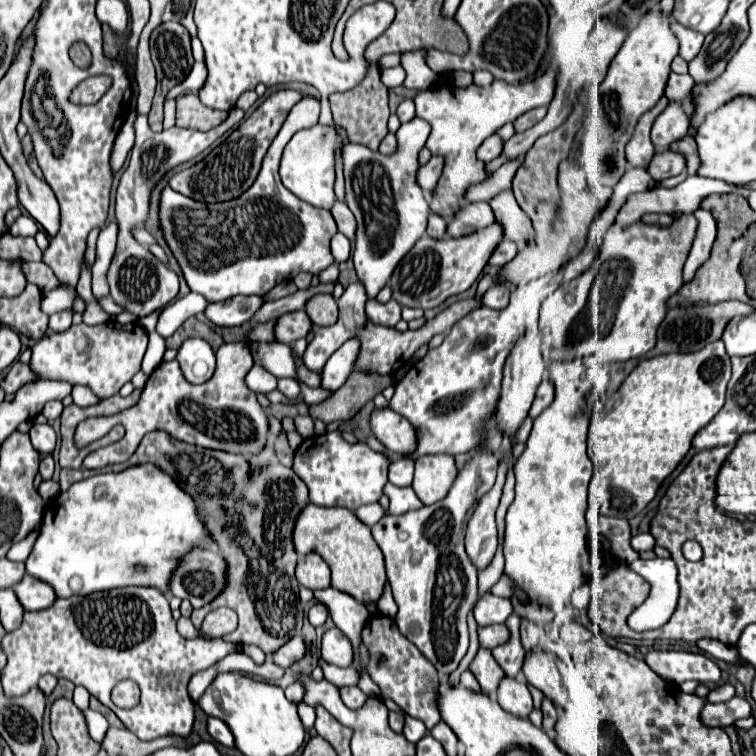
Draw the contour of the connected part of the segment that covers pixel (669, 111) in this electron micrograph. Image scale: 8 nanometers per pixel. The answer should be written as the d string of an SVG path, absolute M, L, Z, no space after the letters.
M668 102L664 112L652 126L652 144L656 152L666 152L668 146L688 132L688 116L682 112L682 102Z

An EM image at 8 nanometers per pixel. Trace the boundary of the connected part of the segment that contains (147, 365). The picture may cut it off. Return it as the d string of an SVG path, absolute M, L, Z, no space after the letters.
M148 332L148 338L150 338L150 342L148 342L146 356L142 360L142 372L152 374L152 370L162 362L162 354L164 354L166 346L164 346L164 338L158 336L156 332Z

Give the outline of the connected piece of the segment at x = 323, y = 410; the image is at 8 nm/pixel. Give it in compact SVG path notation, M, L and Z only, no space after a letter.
M352 372L332 396L322 400L320 404L308 406L308 412L312 418L322 420L324 424L332 422L344 422L352 418L368 400L372 400L376 394L380 394L386 386L392 386L392 376L380 376L380 374L364 374L364 372Z

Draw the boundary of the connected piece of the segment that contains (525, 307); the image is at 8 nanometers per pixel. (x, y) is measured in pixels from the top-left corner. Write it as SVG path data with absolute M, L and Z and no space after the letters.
M540 278L530 284L518 286L514 298L504 310L490 310L486 306L476 308L476 312L466 314L462 320L458 320L458 324L454 324L454 328L450 328L448 336L438 348L428 348L426 356L418 360L402 380L394 384L396 392L389 401L389 407L418 428L418 447L412 455L407 456L408 458L415 460L420 456L438 452L456 456L474 448L474 444L478 442L478 428L482 428L484 416L488 416L496 408L498 388L502 382L502 366L512 348L512 342L526 330L536 332L540 304L556 288L558 288L556 282L548 284L548 278Z

